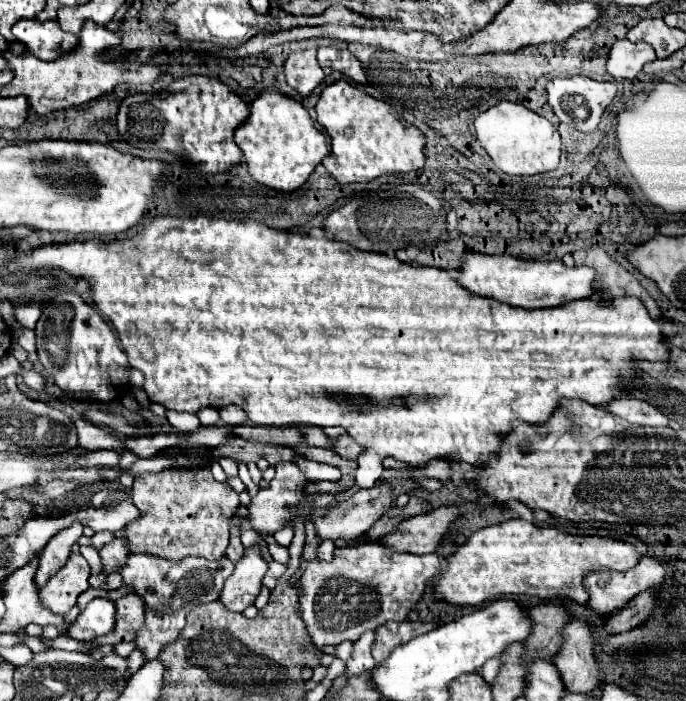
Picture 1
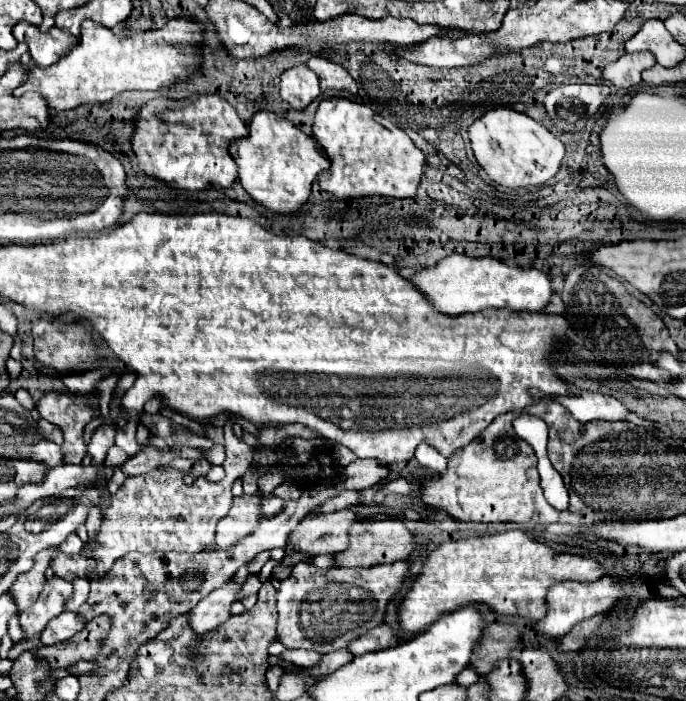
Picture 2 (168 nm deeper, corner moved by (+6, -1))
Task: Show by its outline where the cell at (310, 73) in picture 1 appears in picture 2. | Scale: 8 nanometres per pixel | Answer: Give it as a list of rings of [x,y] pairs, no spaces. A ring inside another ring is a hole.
[[[299,63],[281,75],[281,97],[293,109],[305,109],[317,95],[321,95],[317,75],[305,65]]]

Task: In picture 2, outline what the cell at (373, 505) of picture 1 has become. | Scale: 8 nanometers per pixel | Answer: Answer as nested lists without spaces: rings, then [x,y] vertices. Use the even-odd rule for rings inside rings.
[[[341,509],[327,515],[307,515],[297,529],[293,529],[291,541],[301,553],[341,553],[347,549],[349,529],[357,521],[359,519],[351,509]]]

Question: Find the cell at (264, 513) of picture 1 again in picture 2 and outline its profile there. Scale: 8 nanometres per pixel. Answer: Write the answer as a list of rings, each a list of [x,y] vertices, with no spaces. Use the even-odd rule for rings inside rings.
[[[241,495],[233,501],[233,509],[217,523],[215,543],[217,549],[227,549],[251,535],[259,525],[261,497],[259,495]]]

